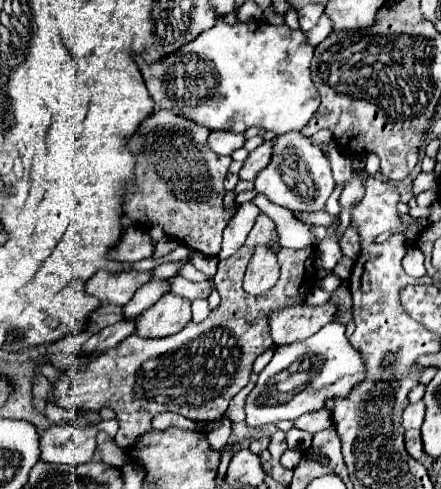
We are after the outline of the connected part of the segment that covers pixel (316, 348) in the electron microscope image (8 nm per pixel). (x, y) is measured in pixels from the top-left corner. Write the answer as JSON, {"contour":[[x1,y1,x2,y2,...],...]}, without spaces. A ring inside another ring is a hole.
{"contour":[[334,321,334,323,328,323,326,327,322,327,312,337,308,337,308,341,296,341,296,345,278,347,272,361,258,375,258,381,252,389,252,393,248,395,246,425,260,427,260,425,274,423,274,421,280,421,280,419,298,419,304,413,312,413,312,411,322,409,328,399,348,397,348,393,356,385,360,385,360,381,364,381,366,369,364,369,364,361,362,361,360,353,356,353,356,349,350,345,344,331,346,331,346,327],[304,357,310,357,310,359,318,361,316,371,314,371,314,379,308,385,304,385,304,389,300,389,300,393,294,393,292,399,280,401,280,405,264,405,264,389,268,389,268,381,272,381,272,377,276,377,276,373,286,371,294,361,304,359]]}

